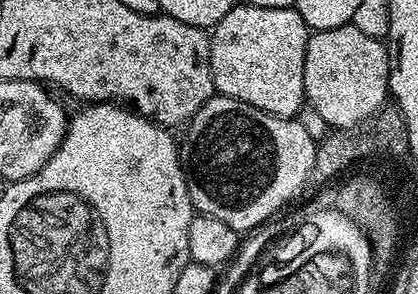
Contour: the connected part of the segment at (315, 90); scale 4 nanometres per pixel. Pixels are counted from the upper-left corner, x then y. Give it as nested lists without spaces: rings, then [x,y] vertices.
[[[352,24],[310,33],[303,60],[306,103],[323,116],[326,127],[337,132],[356,131],[386,105],[390,69],[391,54],[386,43],[359,32]]]

